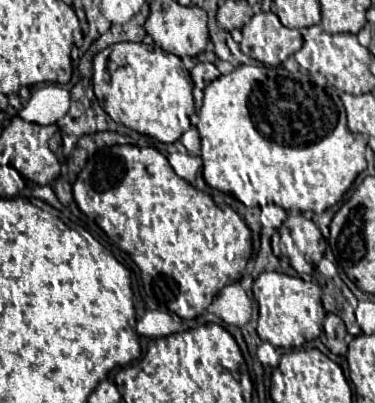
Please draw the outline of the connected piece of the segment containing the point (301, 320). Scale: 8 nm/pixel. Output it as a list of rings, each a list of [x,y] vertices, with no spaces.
[[[263,271],[253,283],[253,297],[259,305],[257,333],[263,341],[283,349],[299,349],[319,337],[327,313],[323,311],[321,287],[317,283],[277,271]]]

